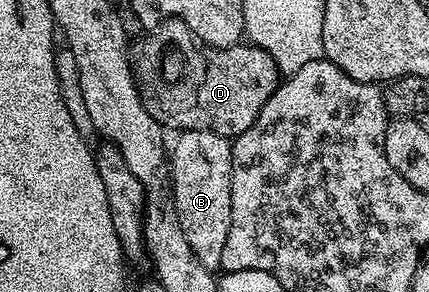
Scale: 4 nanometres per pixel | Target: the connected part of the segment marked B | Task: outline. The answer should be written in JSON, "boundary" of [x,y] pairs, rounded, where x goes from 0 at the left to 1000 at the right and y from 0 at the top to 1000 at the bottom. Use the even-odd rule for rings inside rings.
{"boundary":[[[413,449],[408,469],[413,469],[413,479],[406,490],[401,479],[399,490],[399,640],[403,627],[403,699],[399,699],[399,709],[408,726],[408,747],[417,757],[417,771],[427,784],[427,812],[436,812],[436,839],[445,839],[445,866],[455,866],[455,880],[464,880],[464,894],[473,894],[480,921],[503,932],[520,894],[520,839],[529,839],[529,798],[538,798],[538,538],[543,534],[543,497],[527,466],[501,455],[499,449]]]}

